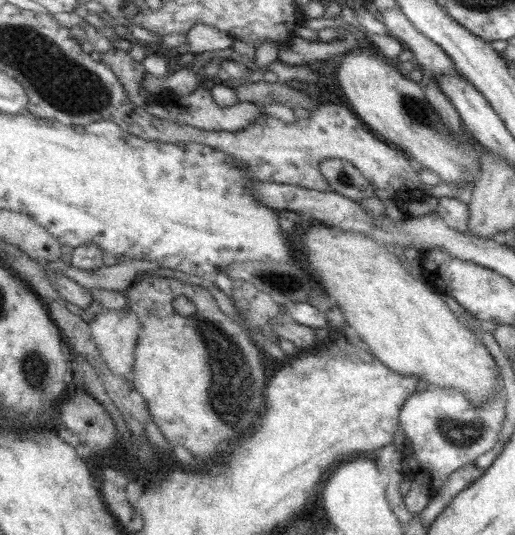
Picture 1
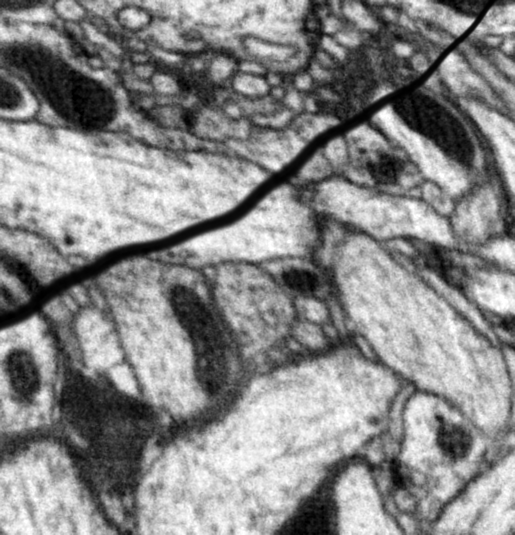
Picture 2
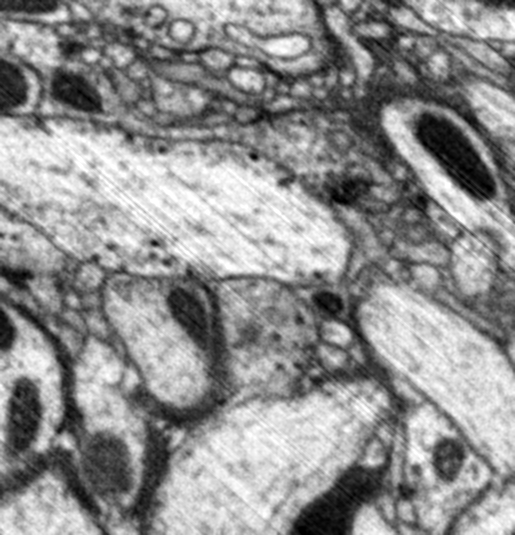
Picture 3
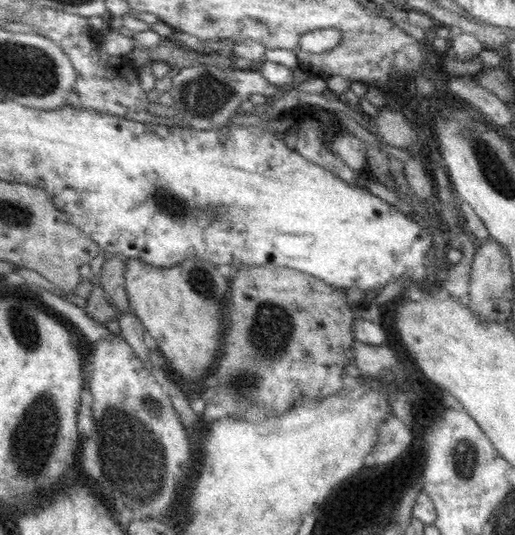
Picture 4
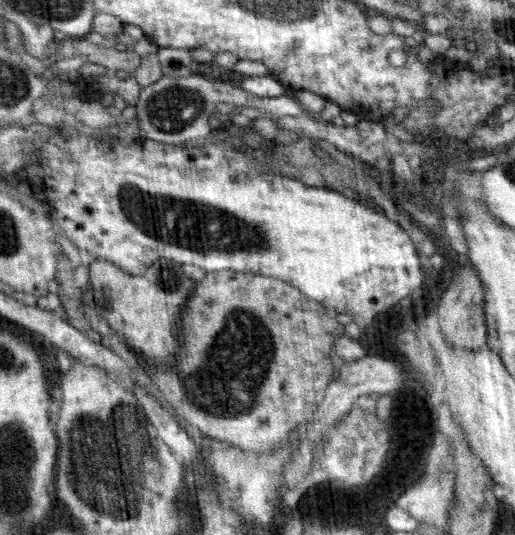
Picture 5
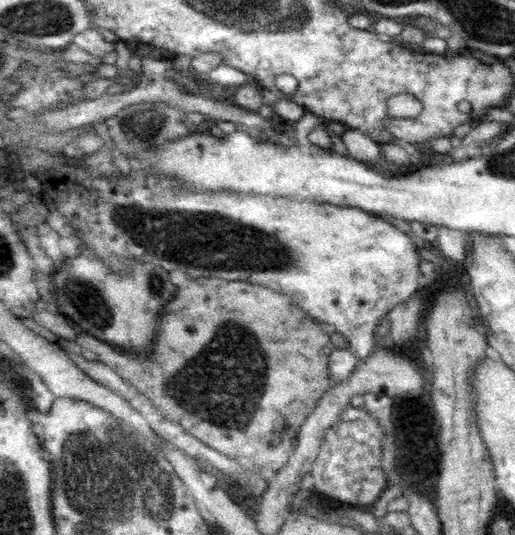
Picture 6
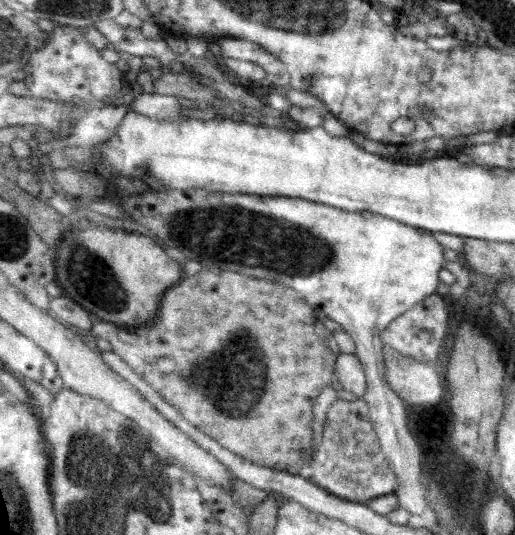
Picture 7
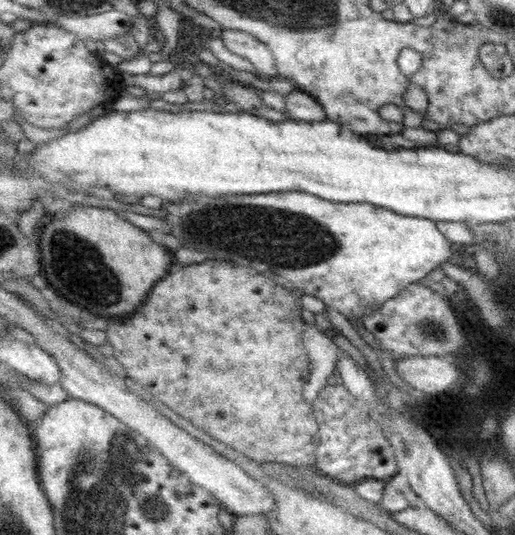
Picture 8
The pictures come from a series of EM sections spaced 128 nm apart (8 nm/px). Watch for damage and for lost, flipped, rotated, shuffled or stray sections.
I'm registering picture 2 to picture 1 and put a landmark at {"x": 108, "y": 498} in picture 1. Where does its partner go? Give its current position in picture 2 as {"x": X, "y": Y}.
{"x": 103, "y": 490}

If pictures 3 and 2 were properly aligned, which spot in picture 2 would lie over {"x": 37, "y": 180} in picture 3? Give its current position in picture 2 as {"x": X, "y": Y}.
{"x": 45, "y": 193}

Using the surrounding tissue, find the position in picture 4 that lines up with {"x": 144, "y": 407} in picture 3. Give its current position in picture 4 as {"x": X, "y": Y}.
{"x": 167, "y": 396}

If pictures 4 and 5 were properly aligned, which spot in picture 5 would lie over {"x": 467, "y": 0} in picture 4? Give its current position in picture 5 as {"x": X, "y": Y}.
{"x": 438, "y": 7}

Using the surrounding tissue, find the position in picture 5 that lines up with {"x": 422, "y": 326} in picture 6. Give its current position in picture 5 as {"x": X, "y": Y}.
{"x": 432, "y": 327}

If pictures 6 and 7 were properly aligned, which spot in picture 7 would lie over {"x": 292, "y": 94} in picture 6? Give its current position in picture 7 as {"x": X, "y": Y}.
{"x": 313, "y": 90}

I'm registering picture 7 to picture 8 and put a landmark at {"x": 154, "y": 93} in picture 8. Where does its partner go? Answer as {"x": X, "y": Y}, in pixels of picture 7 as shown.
{"x": 169, "y": 97}

